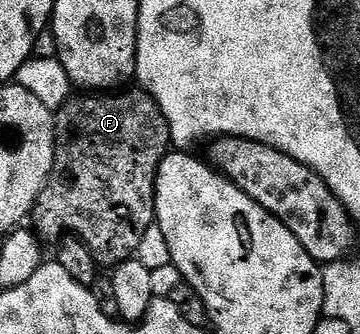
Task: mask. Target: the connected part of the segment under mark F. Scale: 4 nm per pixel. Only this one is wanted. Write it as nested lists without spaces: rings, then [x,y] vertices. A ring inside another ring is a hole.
[[[144,90],[123,91],[70,95],[64,106],[56,109],[57,145],[53,175],[45,183],[31,213],[32,227],[42,241],[57,242],[68,235],[78,236],[87,250],[91,250],[98,265],[105,267],[106,264],[109,270],[124,260],[134,259],[140,250],[143,234],[155,224],[157,171],[163,158],[171,151],[167,118],[163,118],[163,110],[159,110],[155,98],[148,96]]]

